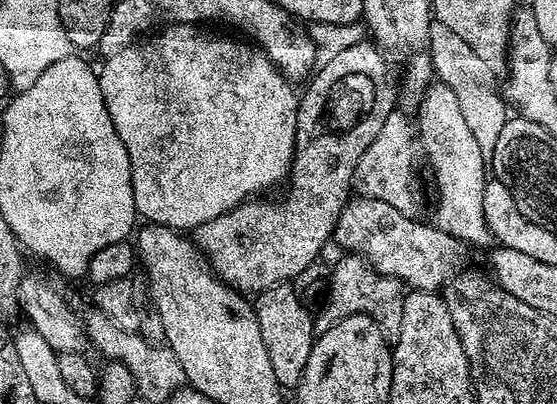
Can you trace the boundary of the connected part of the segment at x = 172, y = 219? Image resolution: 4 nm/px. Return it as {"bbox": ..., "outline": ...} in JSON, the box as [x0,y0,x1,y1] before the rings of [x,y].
{"bbox":[98,24,300,230],"outline":[[[171,24],[163,27],[154,34],[159,36],[151,35],[150,44],[144,45],[143,48],[140,46],[141,43],[135,42],[105,57],[101,61],[102,68],[100,64],[98,72],[100,94],[104,94],[104,106],[108,106],[108,114],[112,114],[112,126],[116,126],[116,134],[120,134],[120,142],[124,142],[124,150],[128,150],[135,213],[143,221],[162,224],[166,228],[175,230],[196,230],[200,225],[232,210],[237,204],[245,204],[247,200],[265,193],[262,192],[265,188],[270,188],[281,180],[283,183],[289,177],[290,164],[294,161],[300,99],[299,93],[297,91],[294,93],[295,85],[278,71],[278,67],[266,57],[261,48],[251,46],[241,39],[238,41],[230,36],[213,36],[210,32],[201,32],[202,30],[201,27],[192,24]]]}

